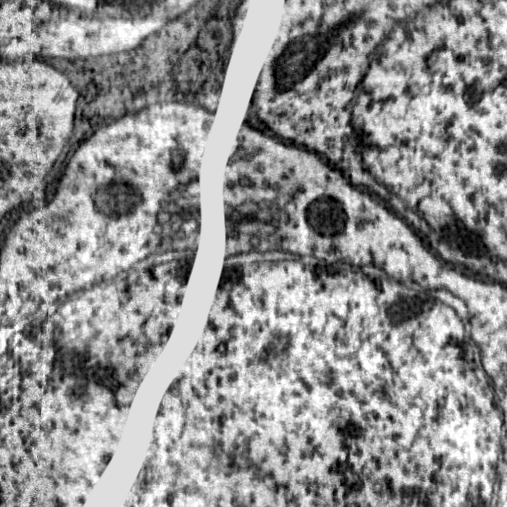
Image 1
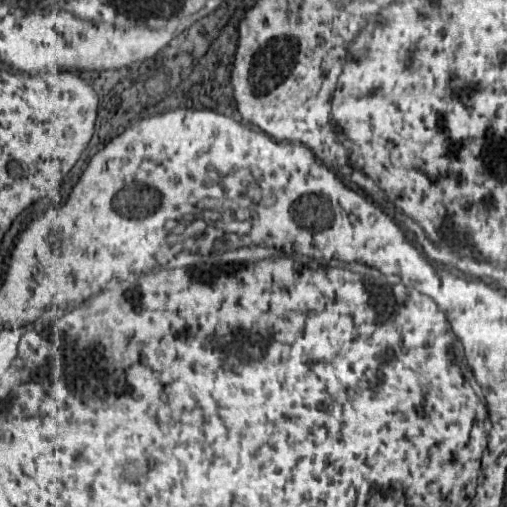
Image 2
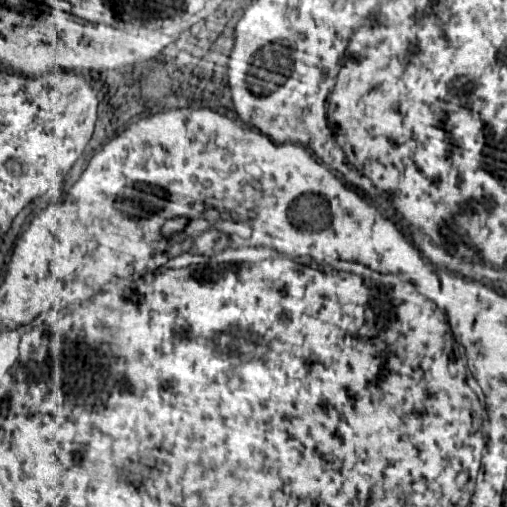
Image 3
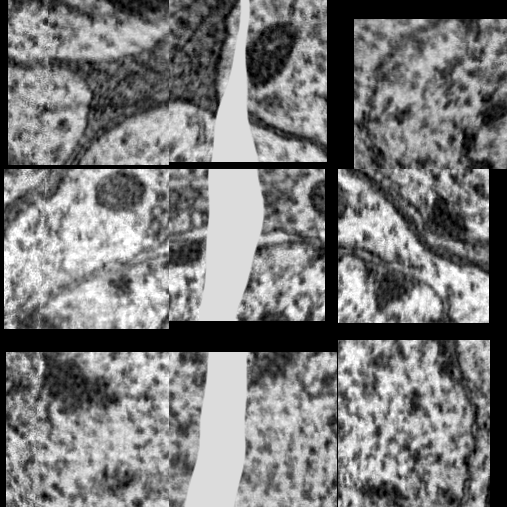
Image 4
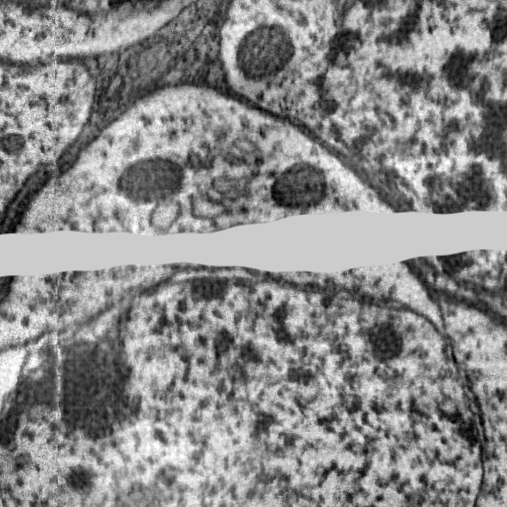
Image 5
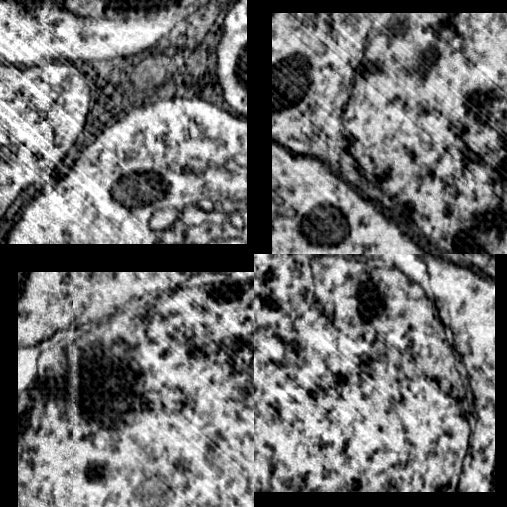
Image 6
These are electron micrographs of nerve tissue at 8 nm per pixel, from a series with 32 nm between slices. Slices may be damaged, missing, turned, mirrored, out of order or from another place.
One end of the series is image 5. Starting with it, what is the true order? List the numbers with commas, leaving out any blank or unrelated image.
5, 6, 3, 2, 4, 1

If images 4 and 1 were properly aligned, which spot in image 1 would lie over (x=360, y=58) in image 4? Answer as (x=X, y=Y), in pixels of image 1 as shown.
(x=353, y=46)

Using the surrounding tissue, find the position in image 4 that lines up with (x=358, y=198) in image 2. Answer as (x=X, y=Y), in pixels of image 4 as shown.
(x=364, y=186)

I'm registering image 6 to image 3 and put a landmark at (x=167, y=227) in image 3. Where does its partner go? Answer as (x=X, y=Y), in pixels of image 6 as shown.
(x=160, y=217)

